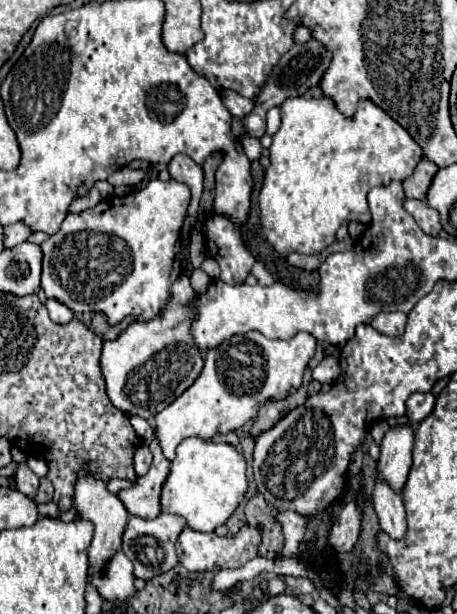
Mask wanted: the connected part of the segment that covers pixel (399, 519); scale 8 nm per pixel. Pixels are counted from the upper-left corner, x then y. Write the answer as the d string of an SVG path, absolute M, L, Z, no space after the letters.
M375 471L375 487L373 487L373 505L379 515L379 525L383 531L387 531L393 539L401 539L407 531L405 521L405 507L403 499L389 483L385 483L379 473Z

